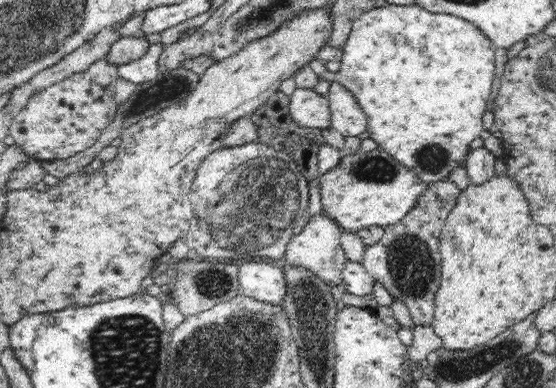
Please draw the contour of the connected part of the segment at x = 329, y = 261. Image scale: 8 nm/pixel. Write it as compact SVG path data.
M319 213L319 215L310 216L305 228L299 235L293 235L289 241L286 252L284 253L284 263L289 266L303 267L313 274L319 276L323 282L333 287L342 283L342 271L347 256L343 252L341 240L341 227L333 218Z

